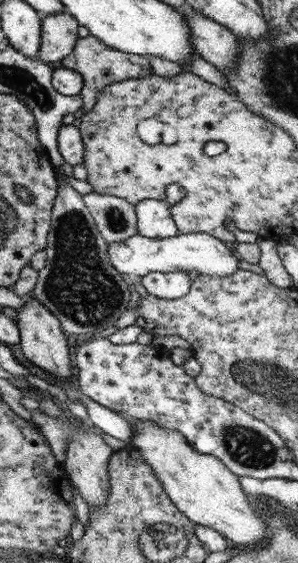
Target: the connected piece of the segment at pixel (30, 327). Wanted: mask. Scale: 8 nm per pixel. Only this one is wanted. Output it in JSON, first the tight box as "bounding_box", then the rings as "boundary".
{"bounding_box":[17,292,70,382],"boundary":[[[31,292],[24,296],[26,302],[17,310],[17,325],[20,327],[20,350],[32,364],[56,376],[62,382],[68,382],[70,376],[70,348],[66,344],[66,336],[60,330],[61,322],[53,311],[48,310]]]}

